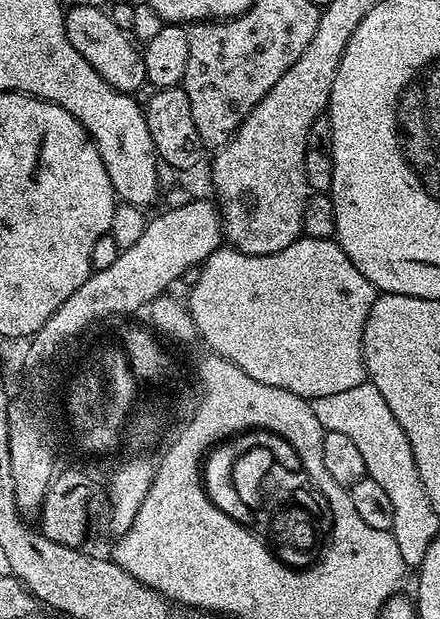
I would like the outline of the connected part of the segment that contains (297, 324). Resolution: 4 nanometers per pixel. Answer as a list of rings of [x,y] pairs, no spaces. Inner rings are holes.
[[[306,236],[275,254],[243,254],[232,246],[216,248],[196,273],[197,281],[189,292],[187,307],[195,332],[205,339],[205,348],[230,360],[255,382],[291,390],[312,402],[323,394],[339,394],[351,386],[366,383],[365,359],[361,353],[367,314],[378,298],[372,282],[343,254],[337,242]]]

